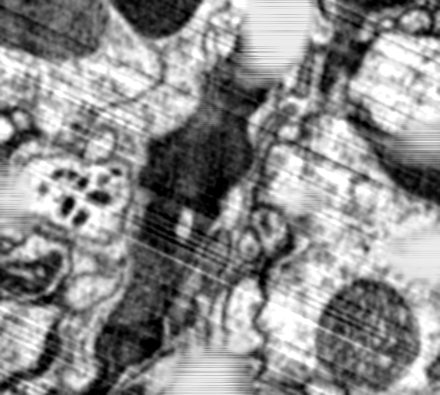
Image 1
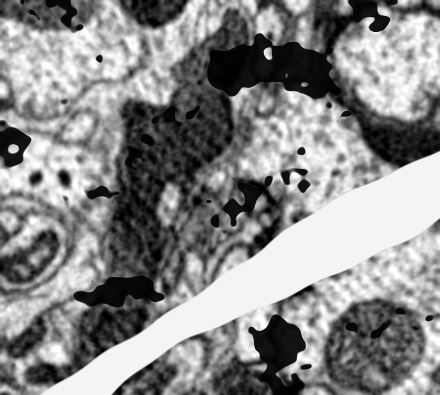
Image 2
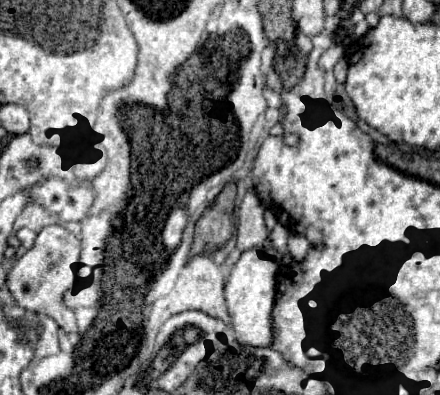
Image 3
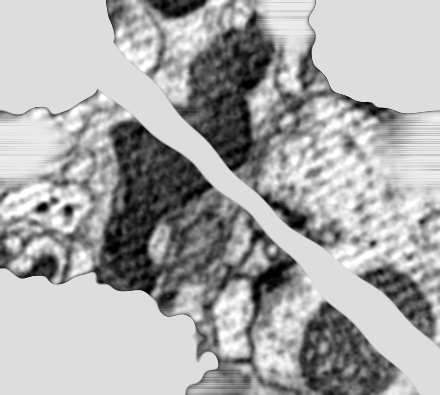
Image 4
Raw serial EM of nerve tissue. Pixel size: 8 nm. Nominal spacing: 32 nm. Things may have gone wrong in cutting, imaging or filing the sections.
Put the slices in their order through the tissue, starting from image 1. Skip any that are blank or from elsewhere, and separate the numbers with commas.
1, 2, 4, 3

